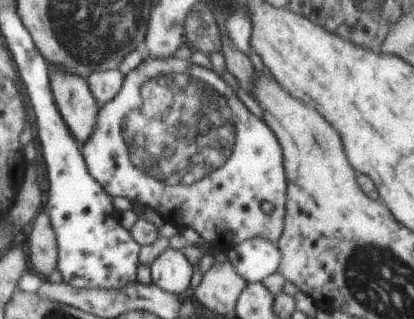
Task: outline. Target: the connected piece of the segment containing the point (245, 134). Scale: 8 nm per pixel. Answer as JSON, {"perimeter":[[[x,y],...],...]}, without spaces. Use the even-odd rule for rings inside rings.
{"perimeter":[[[148,55],[135,71],[126,75],[117,97],[100,108],[95,133],[85,145],[81,146],[90,172],[113,197],[126,197],[131,202],[137,201],[144,207],[153,208],[162,219],[174,226],[193,229],[211,249],[220,253],[227,251],[232,245],[251,238],[276,242],[282,232],[283,217],[285,217],[285,190],[288,186],[285,179],[285,167],[283,167],[283,151],[281,151],[279,141],[275,139],[273,131],[263,121],[263,116],[256,117],[255,113],[251,113],[251,109],[247,109],[247,101],[240,101],[239,93],[235,93],[235,89],[231,89],[213,70],[196,64],[187,65],[187,69],[171,69],[170,64],[169,59],[160,60]],[[263,201],[273,207],[271,213],[261,211]]]}

